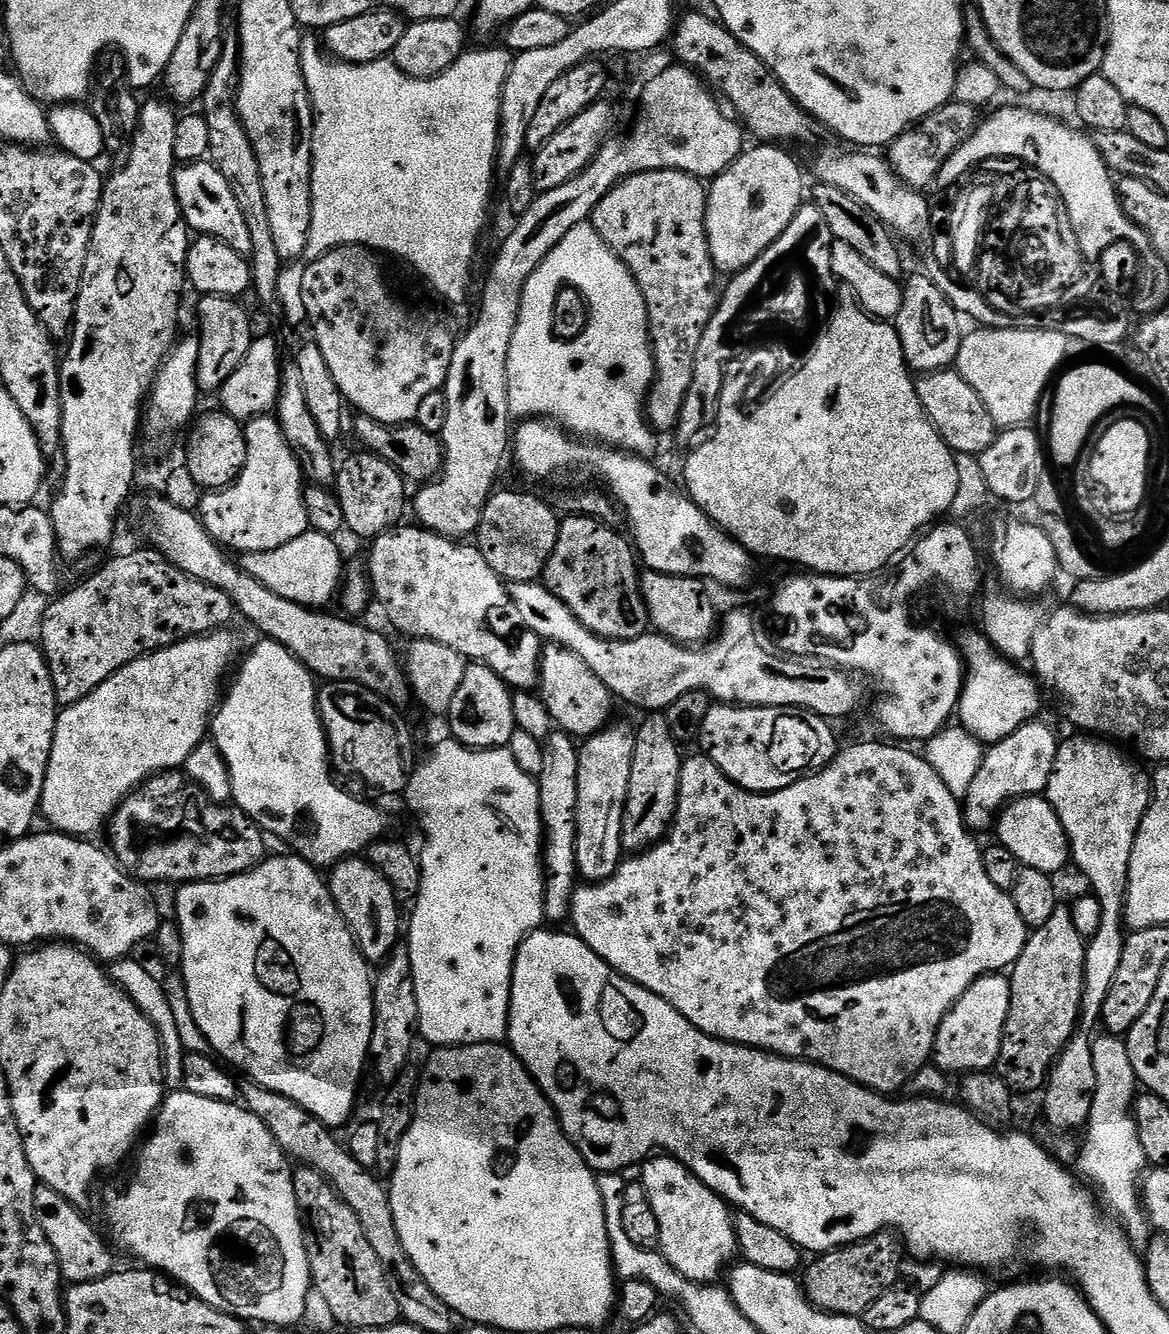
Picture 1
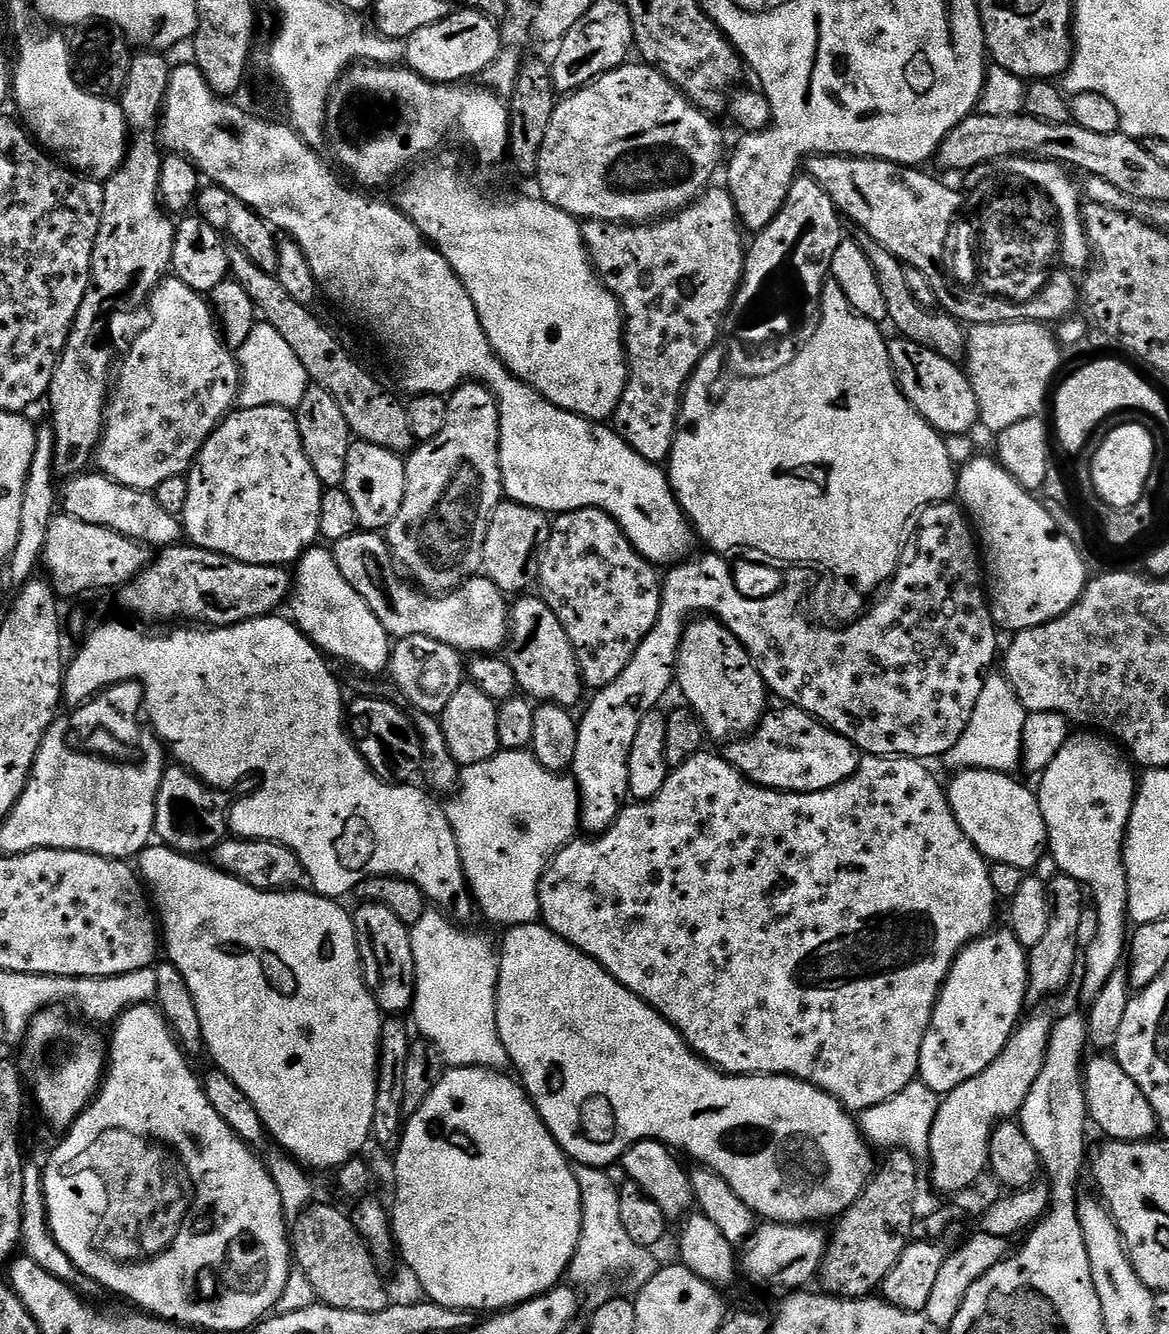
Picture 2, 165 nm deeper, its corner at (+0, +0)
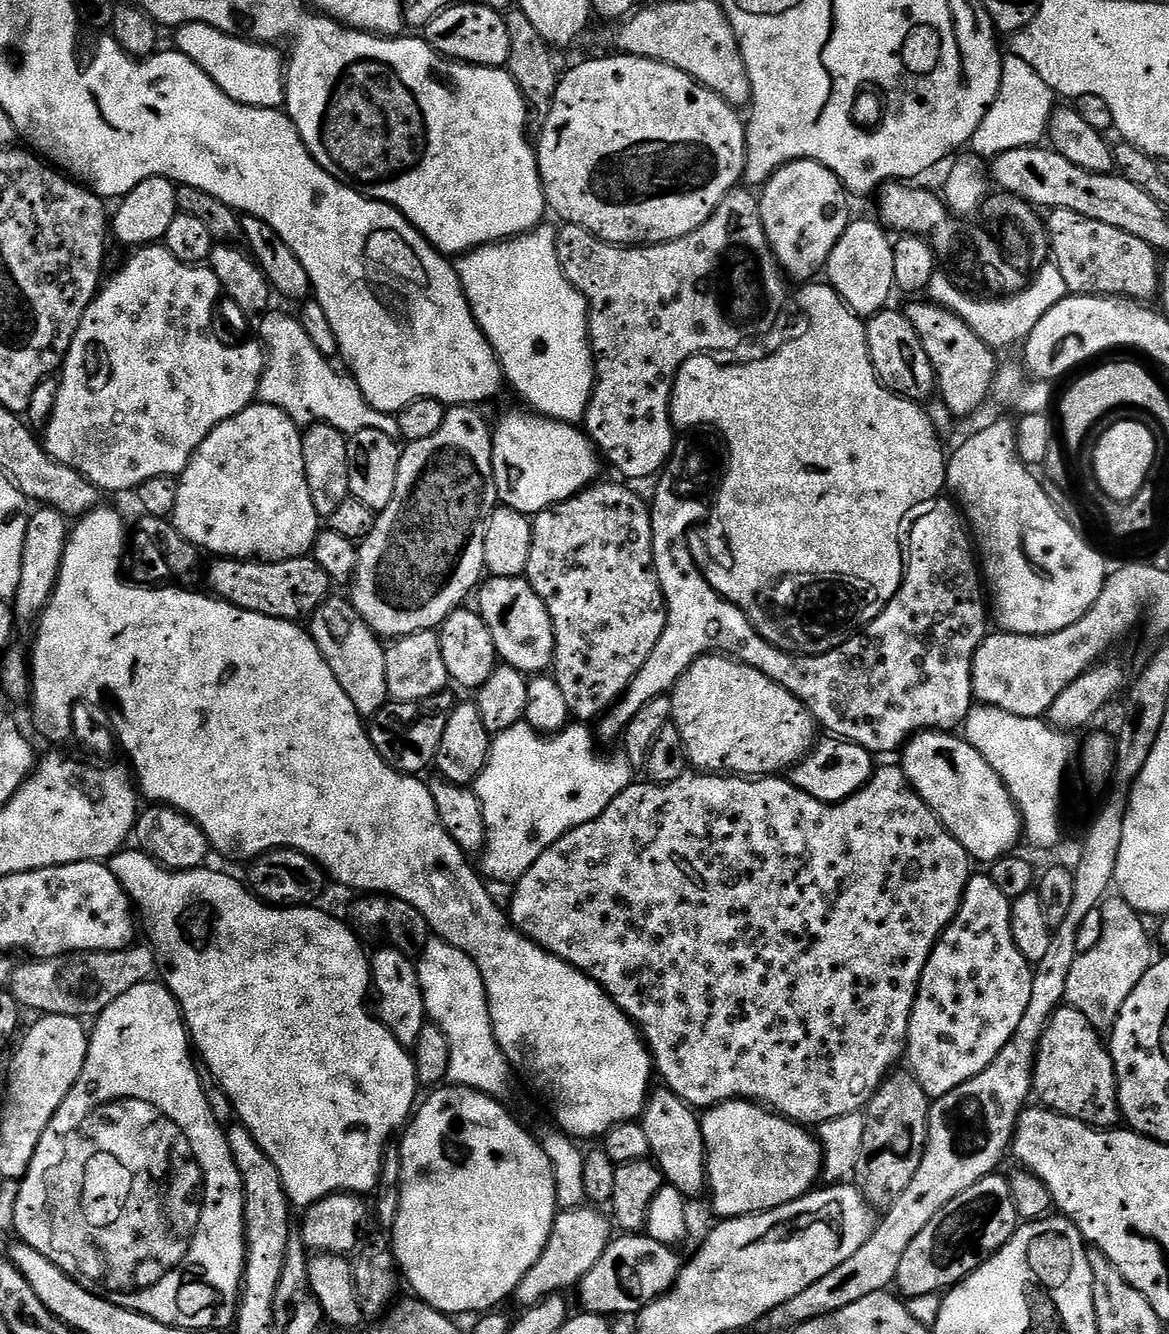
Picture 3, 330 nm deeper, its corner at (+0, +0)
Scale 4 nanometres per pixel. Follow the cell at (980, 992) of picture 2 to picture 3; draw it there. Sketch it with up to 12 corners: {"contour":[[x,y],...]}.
{"contour":[[973,875],[922,970],[906,1064],[929,1101],[998,1058],[1034,968]]}

